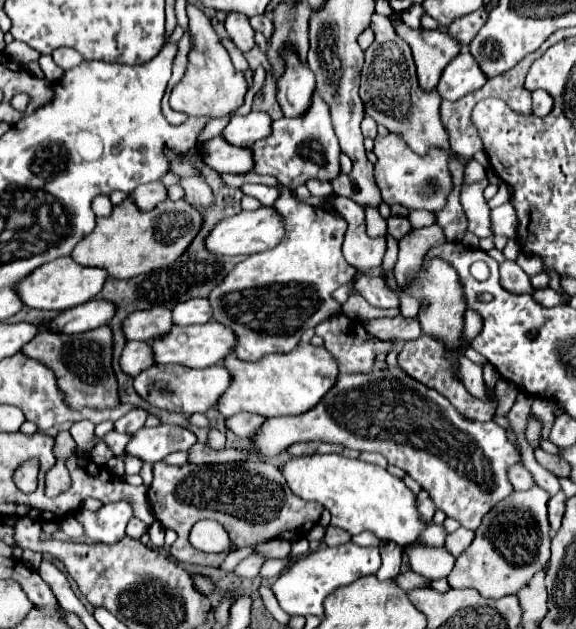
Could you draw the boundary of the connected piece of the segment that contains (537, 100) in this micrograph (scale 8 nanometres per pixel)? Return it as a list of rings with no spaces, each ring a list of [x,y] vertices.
[[[537,89],[531,95],[533,95],[533,115],[537,115],[537,117],[547,115],[551,111],[551,107],[553,107],[551,95],[547,91],[543,91],[543,89]]]

